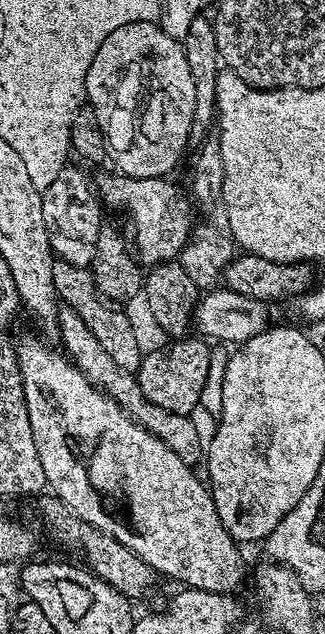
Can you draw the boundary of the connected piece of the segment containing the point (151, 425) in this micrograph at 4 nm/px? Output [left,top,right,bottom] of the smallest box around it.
[57,306,201,465]

